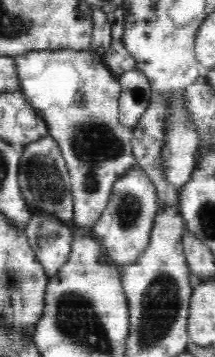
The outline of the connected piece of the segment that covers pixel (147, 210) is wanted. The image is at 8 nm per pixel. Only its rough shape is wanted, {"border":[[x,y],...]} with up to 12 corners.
{"border":[[134,167],[92,236],[120,269],[149,247],[157,189]]}

